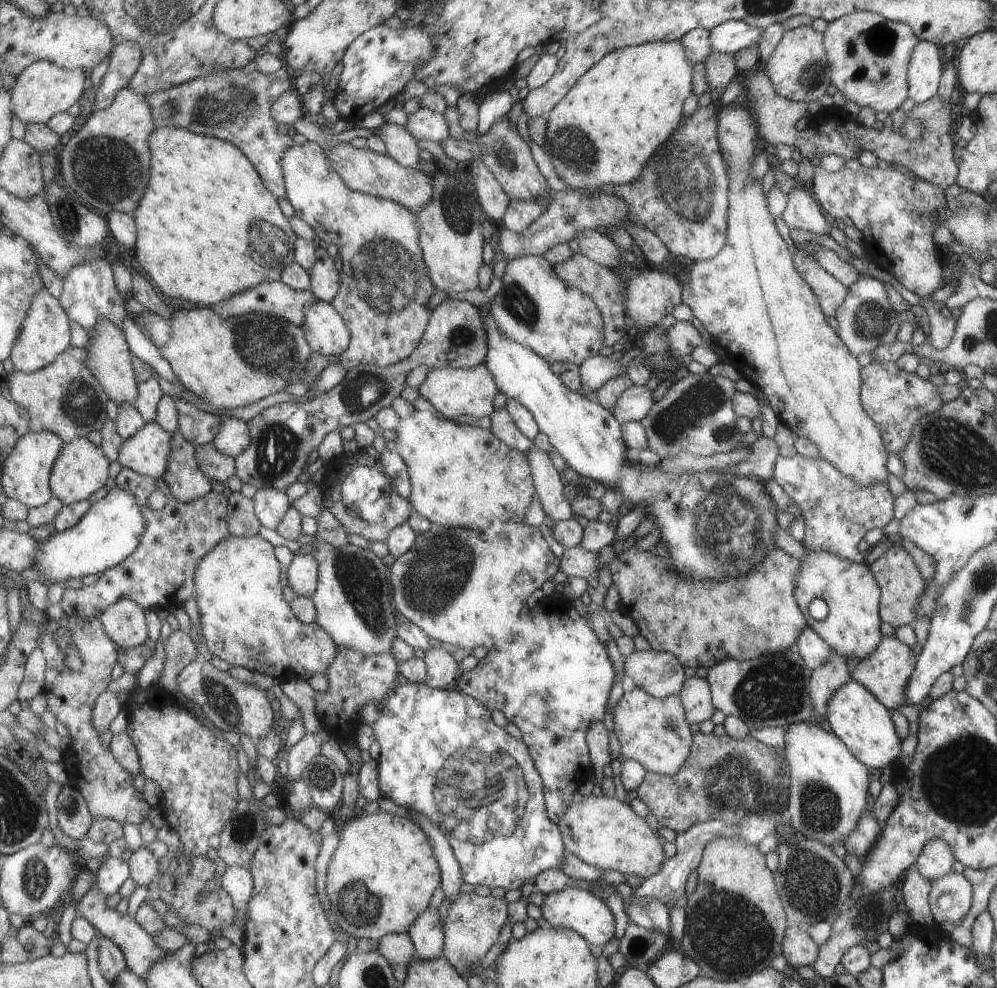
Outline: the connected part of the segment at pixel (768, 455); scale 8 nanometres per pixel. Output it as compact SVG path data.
M761 436L752 444L752 453L755 463L751 464L749 460L738 462L736 466L728 468L726 472L734 472L736 476L756 476L760 480L772 479L772 468L776 458L779 456L778 444L776 440Z

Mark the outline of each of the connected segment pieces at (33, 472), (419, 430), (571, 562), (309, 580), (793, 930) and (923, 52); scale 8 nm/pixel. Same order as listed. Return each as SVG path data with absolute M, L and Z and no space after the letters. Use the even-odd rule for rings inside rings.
M30 431L16 445L11 458L8 458L5 474L5 487L9 498L19 500L30 508L44 506L54 498L52 488L53 472L60 454L67 442L54 431Z
M414 409L411 415L399 418L399 425L394 430L396 450L394 452L402 457L408 467L411 482L411 495L409 501L414 511L420 512L428 518L431 524L440 526L466 526L476 530L488 532L494 518L502 518L502 522L524 522L527 510L535 496L535 477L531 471L531 461L527 454L521 450L509 447L491 430L483 429L461 420L454 422L443 416L437 417L429 410L418 411Z
M578 545L565 549L560 557L560 570L567 576L580 576L595 580L598 568L598 553L590 552Z
M312 553L297 555L288 566L287 578L296 597L312 598L319 586L320 563Z
M793 925L788 927L784 938L784 958L793 968L811 966L818 958L820 947L808 935L805 929Z
M919 40L912 50L908 62L908 96L915 104L930 100L937 94L940 76L942 76L942 56L934 42Z

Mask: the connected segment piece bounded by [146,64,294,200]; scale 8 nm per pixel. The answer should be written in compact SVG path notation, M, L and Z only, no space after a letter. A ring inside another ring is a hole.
M283 64L276 72L268 74L258 71L246 74L243 69L215 67L198 75L203 77L146 95L157 128L184 128L196 134L235 143L254 163L263 179L263 185L276 198L286 198L287 187L282 162L284 153L294 146L294 140L293 136L288 136L288 132L278 132L278 124L271 109L274 102L292 88L292 72Z

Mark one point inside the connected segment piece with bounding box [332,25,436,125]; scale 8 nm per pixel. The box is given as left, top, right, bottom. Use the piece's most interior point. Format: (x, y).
(379, 63)

